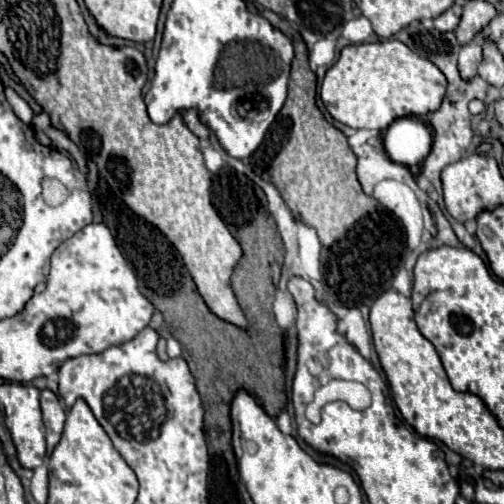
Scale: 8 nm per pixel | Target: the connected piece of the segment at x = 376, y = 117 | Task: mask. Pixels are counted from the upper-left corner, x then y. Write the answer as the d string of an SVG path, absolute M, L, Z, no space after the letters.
M392 39L392 41L380 41L380 43L360 43L360 45L348 45L340 51L340 59L328 69L320 97L328 109L328 113L354 129L374 129L384 131L394 119L398 117L428 117L430 111L438 111L444 97L446 97L448 81L446 75L428 59L418 57L414 51L410 51L404 43Z

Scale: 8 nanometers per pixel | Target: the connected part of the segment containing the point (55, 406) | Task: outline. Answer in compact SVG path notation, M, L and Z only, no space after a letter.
M50 389L40 391L40 405L44 415L44 427L46 427L46 443L48 443L48 455L52 453L52 447L58 443L62 427L64 427L64 409L58 401L58 397Z

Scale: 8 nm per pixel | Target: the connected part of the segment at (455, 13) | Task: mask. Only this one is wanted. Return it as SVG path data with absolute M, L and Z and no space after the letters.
M454 3L450 9L446 9L442 15L438 15L434 19L434 27L438 31L454 31L456 23L460 21L460 11L462 11L462 7L458 3Z

